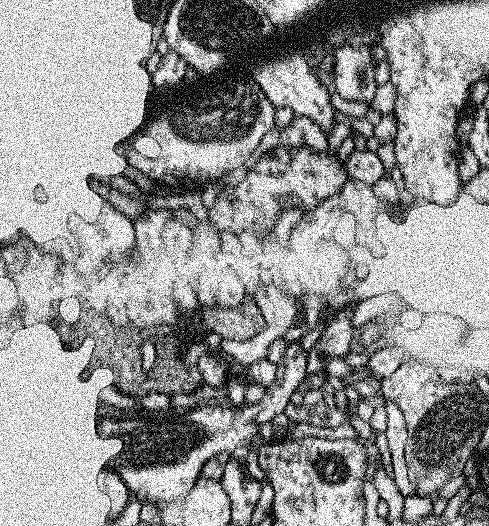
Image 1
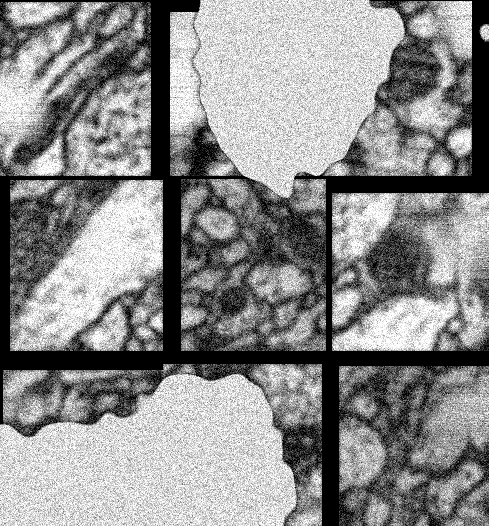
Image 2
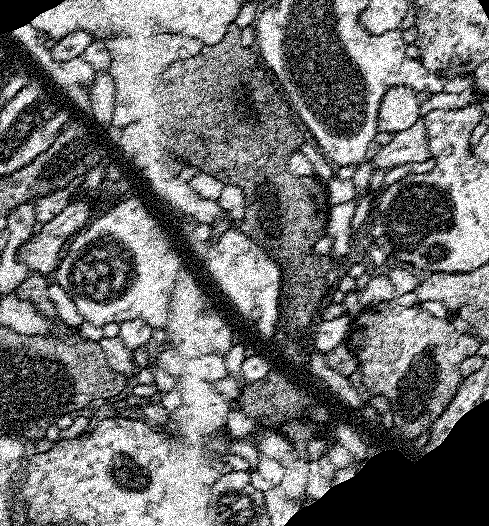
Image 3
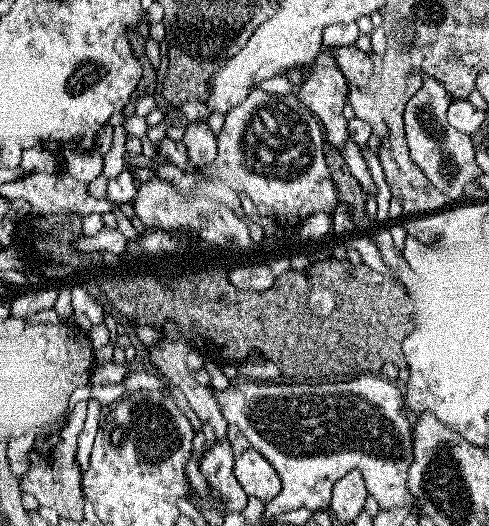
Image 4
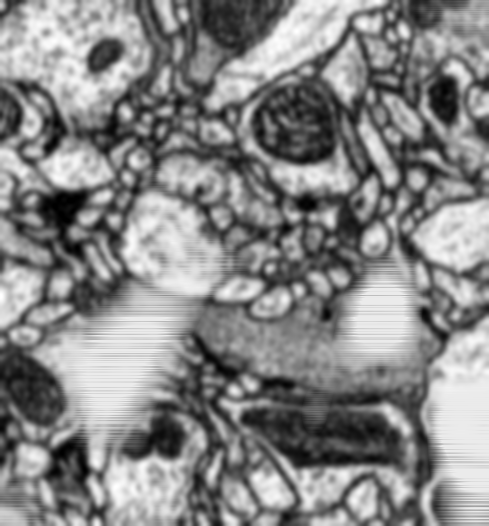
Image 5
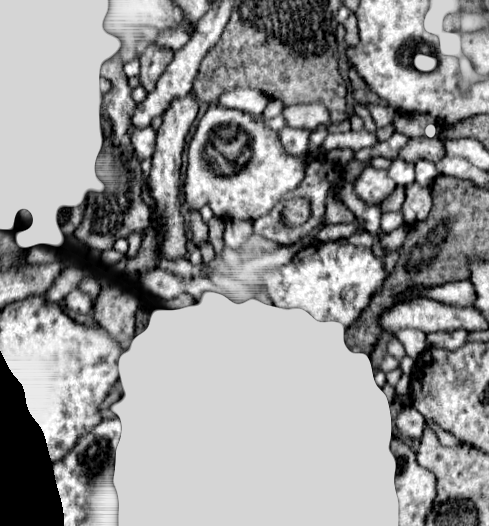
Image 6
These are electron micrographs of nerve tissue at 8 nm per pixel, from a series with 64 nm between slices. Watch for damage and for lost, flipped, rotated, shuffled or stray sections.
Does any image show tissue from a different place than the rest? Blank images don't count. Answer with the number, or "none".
2

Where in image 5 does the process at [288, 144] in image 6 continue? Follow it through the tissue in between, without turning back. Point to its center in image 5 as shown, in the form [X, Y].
[212, 132]

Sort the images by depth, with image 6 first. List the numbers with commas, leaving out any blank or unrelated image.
6, 3, 4, 5, 1

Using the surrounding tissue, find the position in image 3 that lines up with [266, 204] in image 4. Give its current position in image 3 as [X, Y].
[163, 252]

